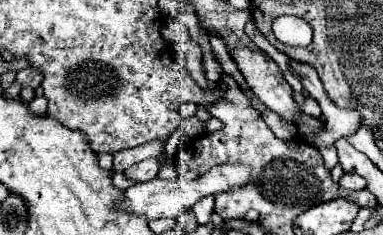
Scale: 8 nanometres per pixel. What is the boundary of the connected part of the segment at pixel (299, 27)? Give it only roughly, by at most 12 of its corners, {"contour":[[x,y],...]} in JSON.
{"contour":[[279,17],[272,31],[287,45],[307,47],[313,29],[299,17]]}

